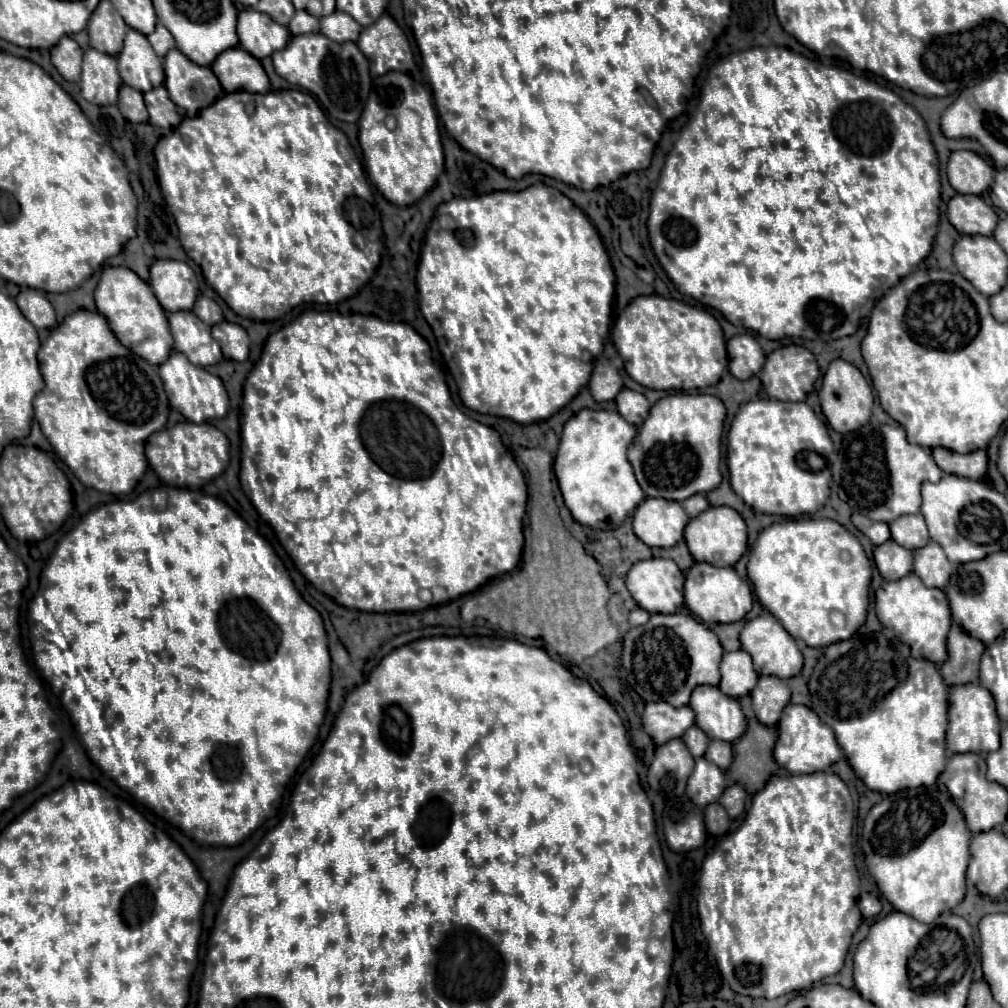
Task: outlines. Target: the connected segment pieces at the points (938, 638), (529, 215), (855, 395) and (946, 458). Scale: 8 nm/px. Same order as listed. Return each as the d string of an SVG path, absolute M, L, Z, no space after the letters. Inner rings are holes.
M910 574L898 582L884 582L876 590L876 616L902 644L912 648L912 656L932 660L934 664L942 664L944 656L948 656L946 636L952 624L948 598L938 588L926 588L916 574Z
M544 184L530 186L522 192L492 192L476 198L454 198L450 202L444 202L436 210L428 238L422 248L420 264L418 264L418 292L420 292L420 310L422 310L422 294L424 294L424 318L430 324L438 348L442 352L442 358L454 376L458 384L458 392L462 402L482 414L502 416L510 418L518 424L532 424L538 420L548 420L556 412L560 412L576 394L580 388L588 384L588 376L592 374L595 359L603 351L605 339L609 337L611 330L611 313L615 299L616 278L602 240L592 226L592 222L586 218L586 214L564 194L560 194L554 188L548 188Z
M832 360L826 374L824 374L824 382L822 382L822 390L820 390L820 402L822 402L822 412L828 420L828 424L840 432L840 434L848 434L854 432L856 428L868 424L870 414L872 414L872 404L874 404L874 396L872 390L866 382L866 378L862 376L862 372L852 366L846 360Z
M934 448L932 456L934 456L934 462L938 464L938 468L948 474L964 476L968 480L982 480L986 476L986 468L988 468L986 450L958 454L958 452L952 452L946 448Z

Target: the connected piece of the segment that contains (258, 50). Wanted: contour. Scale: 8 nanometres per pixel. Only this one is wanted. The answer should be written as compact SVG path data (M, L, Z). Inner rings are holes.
M242 10L238 14L238 38L246 52L252 52L252 56L262 60L272 56L276 48L284 48L290 40L290 32L258 10Z

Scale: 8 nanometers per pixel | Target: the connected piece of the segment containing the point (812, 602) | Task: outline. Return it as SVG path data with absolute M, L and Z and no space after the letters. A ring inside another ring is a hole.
M793 518L776 522L758 534L748 560L748 578L754 584L754 592L762 608L776 616L792 638L802 640L810 648L828 646L840 640L852 638L852 634L866 622L868 588L870 588L870 560L864 554L862 544L842 524L828 518ZM836 616L842 616L842 624L836 624Z

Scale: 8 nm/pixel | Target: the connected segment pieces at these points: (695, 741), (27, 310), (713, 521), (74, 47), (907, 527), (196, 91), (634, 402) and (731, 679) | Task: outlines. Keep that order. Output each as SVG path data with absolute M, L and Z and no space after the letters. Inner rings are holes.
M696 726L688 728L688 732L684 732L682 740L684 740L684 744L688 746L688 750L692 752L692 756L694 756L694 758L704 756L706 746L708 746L708 742L710 742L710 740L708 740L708 736L704 736L704 732L700 732L700 728L696 728Z
M22 290L16 296L16 304L22 314L36 326L36 328L54 328L56 326L56 312L46 296L38 290Z
M728 506L708 508L706 512L702 512L700 516L688 522L688 528L684 530L684 538L696 562L708 562L716 566L734 566L746 550L746 524L742 516Z
M64 36L58 46L50 50L52 54L52 64L56 70L70 82L80 80L80 64L82 64L82 48L68 36Z
M910 514L910 516L896 518L890 524L890 532L892 532L892 538L908 550L922 548L924 544L930 542L928 528L926 528L926 522L924 522L922 514Z
M176 48L166 54L164 72L164 86L168 94L178 108L188 112L188 116L194 116L208 104L212 104L212 100L218 100L224 94L210 68L194 64Z
M624 388L620 392L620 396L616 396L616 404L618 404L618 412L624 416L624 420L628 420L634 426L640 426L650 412L650 404L644 398L644 394L634 392Z
M744 650L726 652L720 664L720 674L722 682L718 688L732 698L748 696L758 682L758 674L752 668L752 658Z

